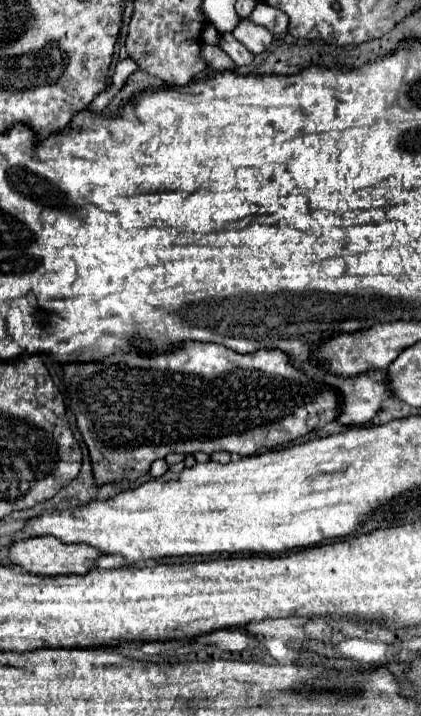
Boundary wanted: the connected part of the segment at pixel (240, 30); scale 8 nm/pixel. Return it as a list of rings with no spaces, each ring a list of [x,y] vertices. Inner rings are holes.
[[[239,18],[239,24],[233,30],[233,36],[247,46],[247,50],[251,50],[253,54],[261,54],[269,48],[269,44],[273,42],[273,34],[265,28],[259,26],[255,22],[251,22],[249,18]]]

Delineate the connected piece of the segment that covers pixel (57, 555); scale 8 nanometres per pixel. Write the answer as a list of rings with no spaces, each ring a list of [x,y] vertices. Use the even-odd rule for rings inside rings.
[[[37,536],[29,540],[15,540],[7,552],[11,566],[19,566],[29,574],[37,576],[67,576],[67,574],[85,574],[95,568],[93,560],[99,558],[101,552],[89,548],[85,544],[61,544],[61,540],[53,540],[53,536]]]

